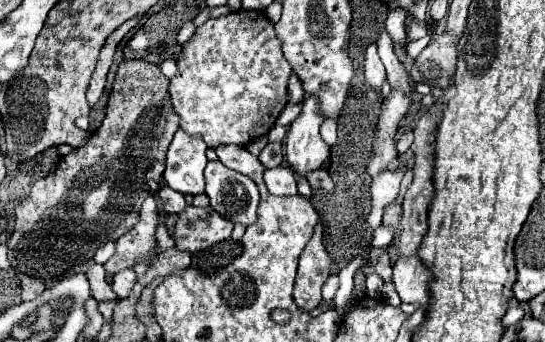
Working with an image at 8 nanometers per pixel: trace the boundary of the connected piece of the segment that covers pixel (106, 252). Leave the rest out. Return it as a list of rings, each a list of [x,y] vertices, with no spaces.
[[[108,241],[108,243],[106,243],[102,249],[98,249],[98,253],[94,255],[94,261],[104,265],[104,263],[106,263],[106,261],[108,261],[108,259],[114,255],[114,251],[116,251],[116,243],[110,243],[110,241]]]

